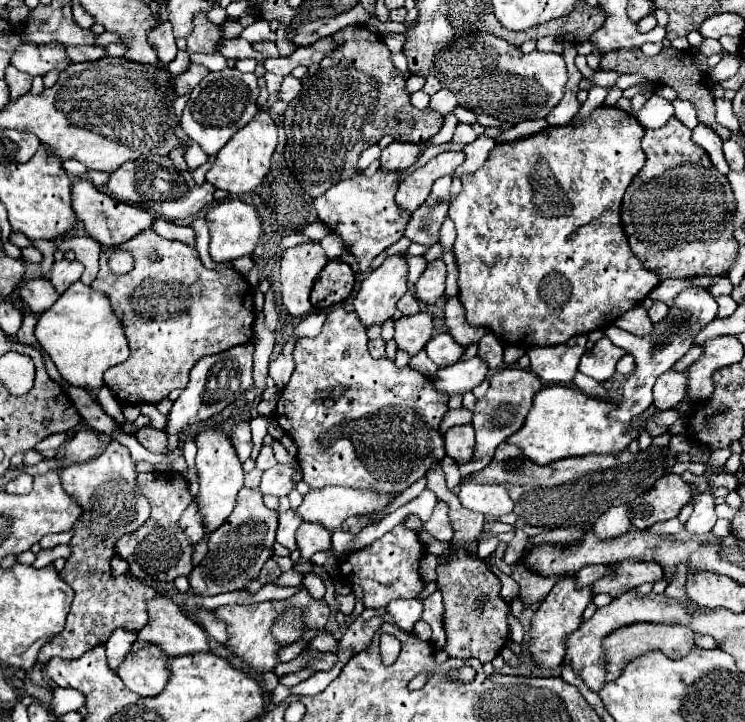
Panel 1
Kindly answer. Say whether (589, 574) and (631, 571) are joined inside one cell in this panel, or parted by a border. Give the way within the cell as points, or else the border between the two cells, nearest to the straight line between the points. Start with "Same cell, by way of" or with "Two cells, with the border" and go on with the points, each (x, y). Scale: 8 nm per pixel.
Two cells, with the border (592, 586), (595, 582), (597, 582), (597, 580), (604, 578), (610, 572), (611, 565)

